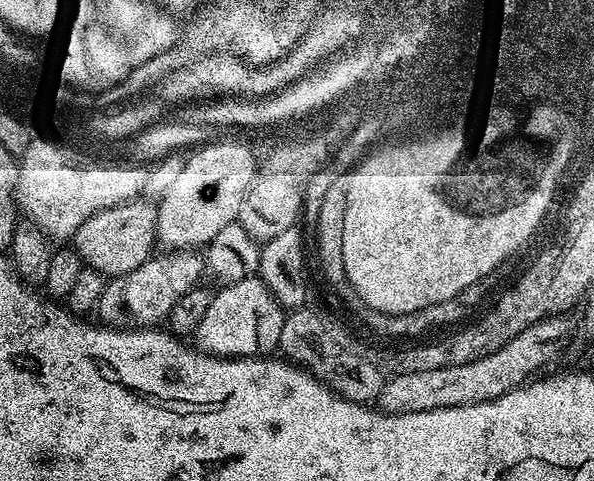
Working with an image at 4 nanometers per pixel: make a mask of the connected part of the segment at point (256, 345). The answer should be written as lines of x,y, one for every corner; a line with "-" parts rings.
245,277
240,283
221,286
217,292
211,296
208,311
204,311
204,319
198,324
197,348
214,357
273,354
280,343
280,327
284,327
286,313
261,277

